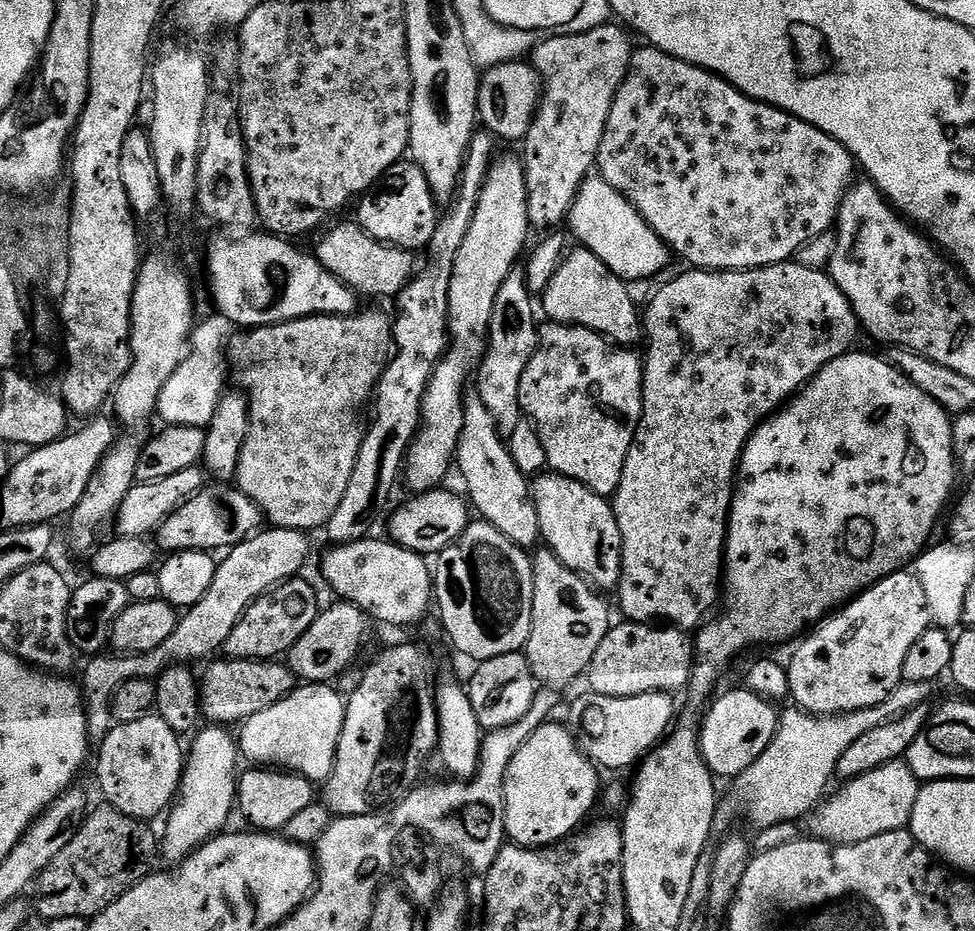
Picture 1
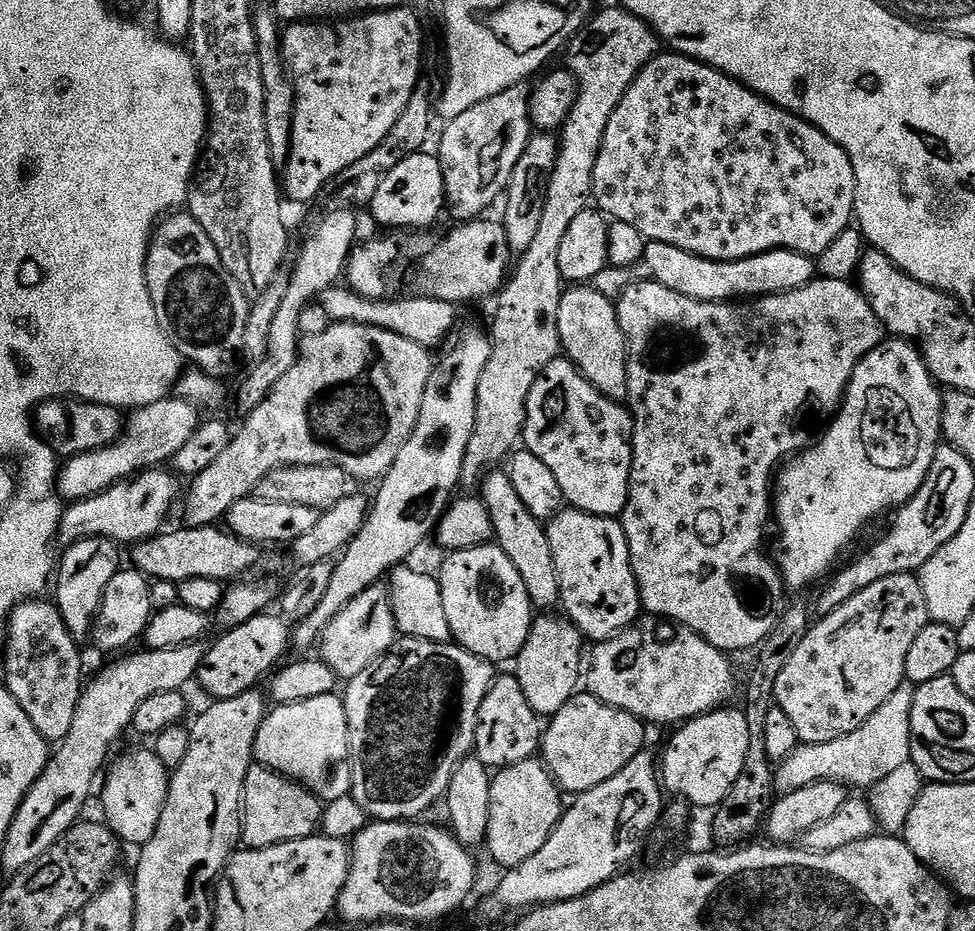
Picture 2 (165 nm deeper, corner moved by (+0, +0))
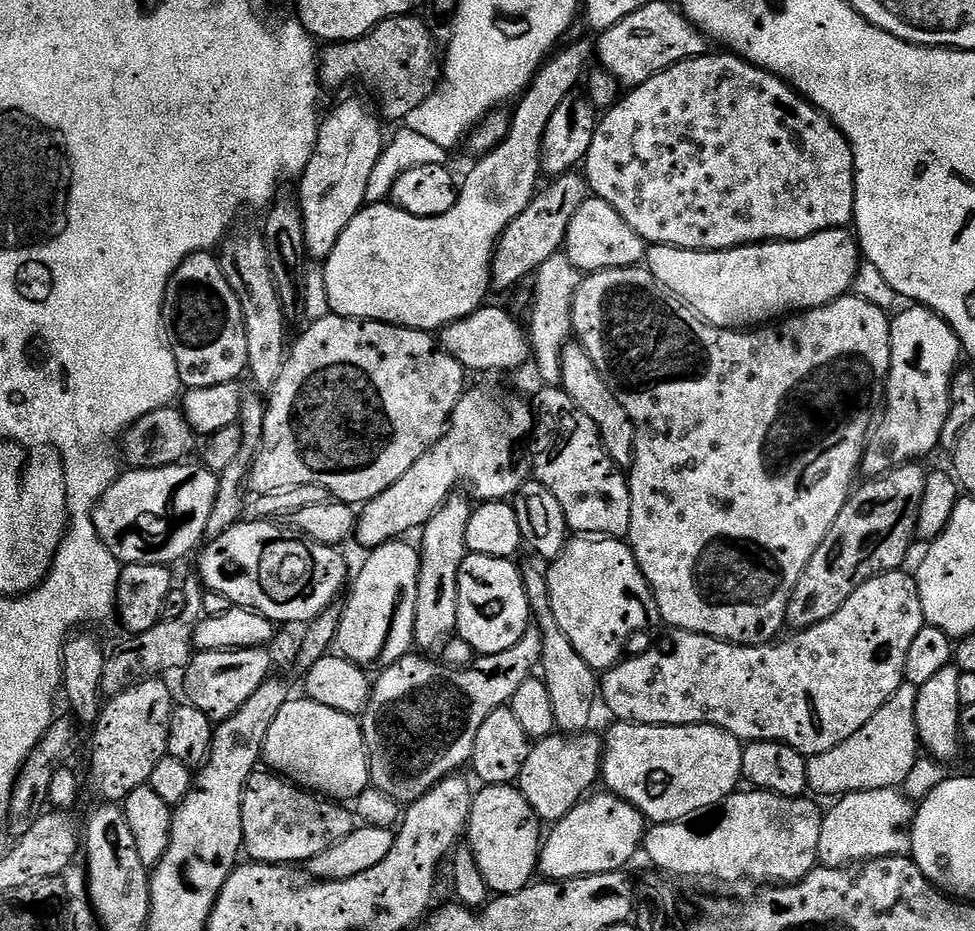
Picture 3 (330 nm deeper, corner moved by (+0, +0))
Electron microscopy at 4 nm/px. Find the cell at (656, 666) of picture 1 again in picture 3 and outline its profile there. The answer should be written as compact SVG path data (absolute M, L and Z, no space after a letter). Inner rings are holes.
M897 570L887 572L854 590L850 598L826 622L818 622L818 626L801 628L789 640L781 639L779 642L769 642L767 644L731 644L729 640L716 640L713 636L703 636L697 632L677 631L676 636L672 636L661 648L652 648L649 652L640 652L637 656L629 655L627 658L609 668L602 676L602 704L609 708L616 715L615 719L620 722L630 724L665 724L666 726L682 726L683 724L713 724L730 734L734 734L741 742L751 742L753 740L777 740L783 744L788 744L794 750L798 750L806 758L817 756L826 750L834 750L846 738L850 738L874 714L887 702L890 697L900 689L900 685L905 683L904 667L906 666L906 654L910 651L910 645L914 638L918 638L918 630L922 630L926 625L922 614L922 598L918 598L918 586L915 575L907 571Z

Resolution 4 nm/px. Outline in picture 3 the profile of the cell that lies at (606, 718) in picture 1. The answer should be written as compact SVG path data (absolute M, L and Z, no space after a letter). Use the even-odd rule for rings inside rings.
M553 734L545 736L543 740L533 743L530 754L526 758L526 766L522 766L522 774L518 787L526 799L532 804L536 815L544 822L561 820L570 810L574 810L582 797L589 791L592 783L599 781L604 767L604 742L598 735L593 734Z

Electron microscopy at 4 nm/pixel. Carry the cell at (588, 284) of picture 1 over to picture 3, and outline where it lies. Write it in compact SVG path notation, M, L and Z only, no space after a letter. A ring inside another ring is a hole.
M569 342L561 354L562 392L572 403L592 419L594 426L600 431L600 442L605 452L616 467L621 470L631 469L636 458L636 428L632 424L630 414L622 410L622 402L610 390L606 378L598 370L598 366L590 358L590 354L578 342Z

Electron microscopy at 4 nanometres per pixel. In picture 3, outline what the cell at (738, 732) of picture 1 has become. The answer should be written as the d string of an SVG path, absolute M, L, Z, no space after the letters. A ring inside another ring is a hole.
M613 723L608 736L603 737L604 767L602 784L611 795L630 802L652 824L669 824L686 820L710 808L724 803L727 796L737 791L742 780L744 744L734 734L713 724L665 724Z

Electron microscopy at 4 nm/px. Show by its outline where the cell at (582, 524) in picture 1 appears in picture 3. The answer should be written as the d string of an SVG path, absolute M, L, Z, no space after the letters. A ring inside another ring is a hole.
M580 534L569 539L563 554L551 561L547 569L548 593L558 618L558 626L578 654L592 667L593 672L603 674L615 664L625 659L624 647L631 642L632 636L644 632L652 623L660 620L660 608L652 593L652 587L646 582L631 547L620 538L601 538L595 534Z

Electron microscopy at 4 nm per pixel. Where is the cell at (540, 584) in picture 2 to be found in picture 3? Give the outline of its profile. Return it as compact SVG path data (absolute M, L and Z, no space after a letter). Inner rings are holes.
M524 568L522 575L526 586L526 598L530 602L530 610L535 627L542 634L542 654L540 655L540 668L542 679L550 690L550 704L554 706L554 722L557 729L564 734L584 734L589 731L592 724L592 715L598 708L598 676L593 672L574 650L570 644L570 638L562 632L562 626L558 626L558 618L554 616L548 593L548 578L543 571L536 568Z

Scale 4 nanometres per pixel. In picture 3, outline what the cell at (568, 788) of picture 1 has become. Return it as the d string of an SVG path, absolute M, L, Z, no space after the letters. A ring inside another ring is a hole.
M490 784L481 787L473 795L466 842L493 893L517 892L533 883L542 849L540 827L540 817L519 787L511 784Z

